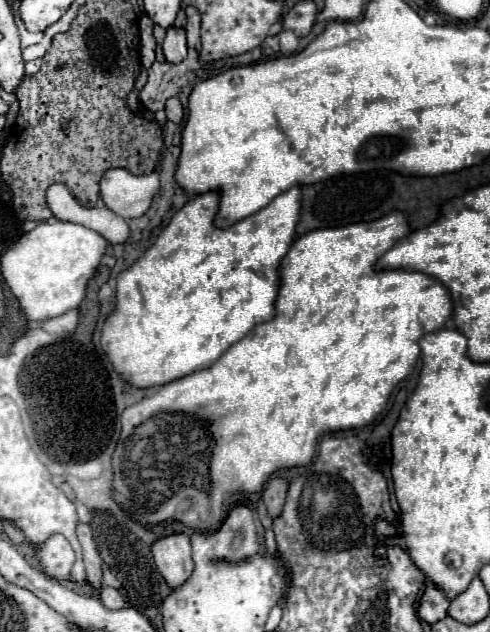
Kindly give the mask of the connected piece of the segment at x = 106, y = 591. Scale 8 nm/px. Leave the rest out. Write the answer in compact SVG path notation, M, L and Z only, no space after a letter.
M104 587L102 593L100 593L100 601L108 607L108 609L122 609L126 605L124 597L120 595L118 589L112 589L112 587Z

